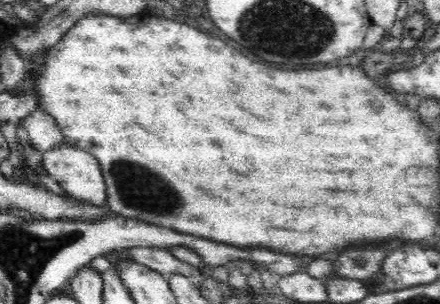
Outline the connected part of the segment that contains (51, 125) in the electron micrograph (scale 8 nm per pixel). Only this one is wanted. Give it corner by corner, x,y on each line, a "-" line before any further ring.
37,108
29,116
18,120
18,126
26,132
27,141
35,150
49,151
65,144
57,121
43,109

